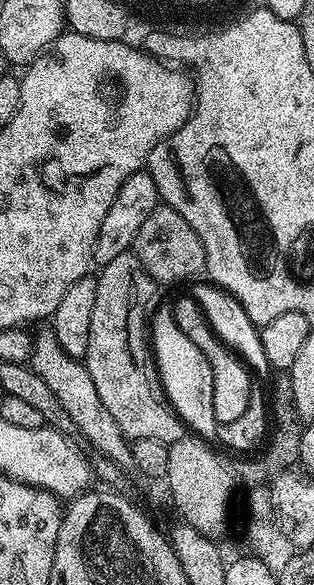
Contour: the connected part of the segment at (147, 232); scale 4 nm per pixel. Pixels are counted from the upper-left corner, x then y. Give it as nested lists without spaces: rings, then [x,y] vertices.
[[[165,203],[158,204],[152,215],[144,219],[134,240],[132,252],[140,259],[144,272],[162,287],[178,285],[181,281],[193,282],[206,272],[204,243],[200,243],[200,235],[196,235],[192,227],[188,227],[188,219],[184,219],[184,215]]]

